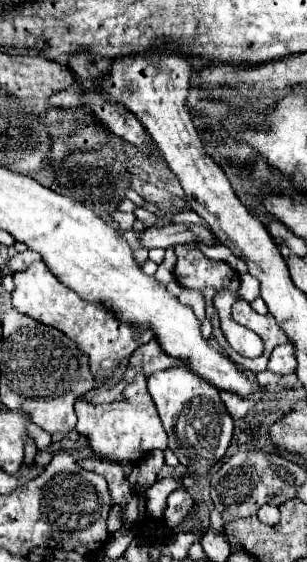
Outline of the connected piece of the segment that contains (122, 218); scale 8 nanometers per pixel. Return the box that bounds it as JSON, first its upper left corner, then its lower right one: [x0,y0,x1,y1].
[112,211,136,231]

